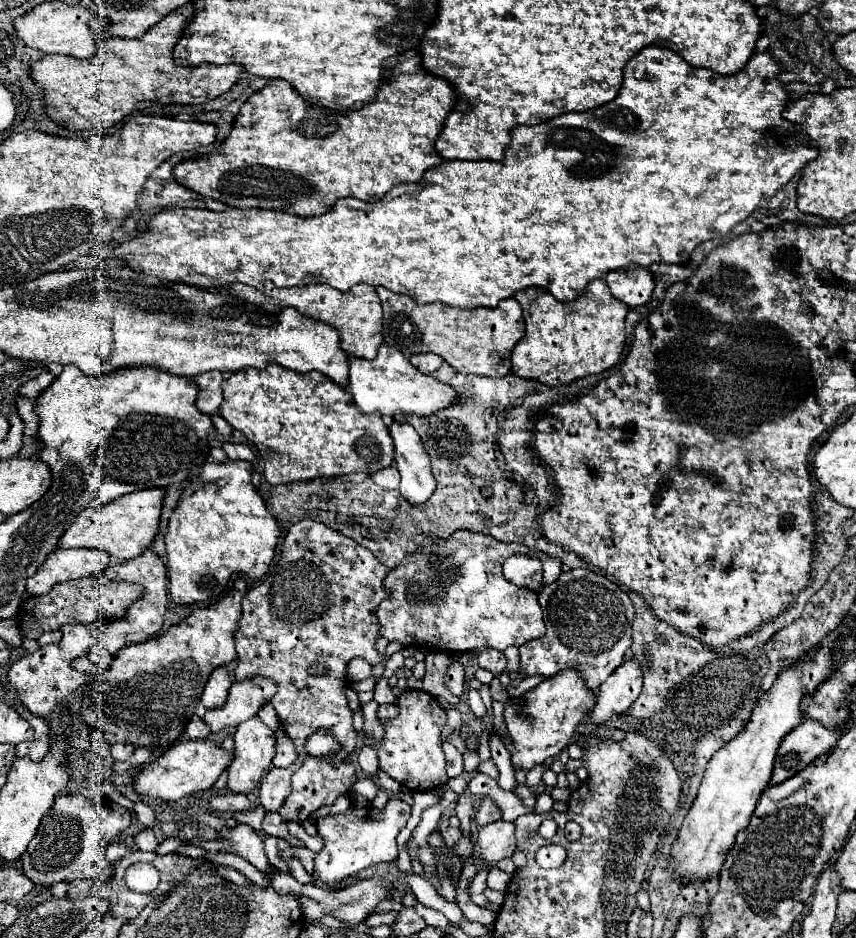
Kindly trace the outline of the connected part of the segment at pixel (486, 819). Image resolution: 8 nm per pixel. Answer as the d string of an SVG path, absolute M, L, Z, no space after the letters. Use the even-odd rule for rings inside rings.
M483 796L481 802L479 802L479 808L477 808L477 812L475 812L473 822L475 822L477 826L485 826L485 824L497 822L497 820L501 820L501 808L499 808L489 796Z

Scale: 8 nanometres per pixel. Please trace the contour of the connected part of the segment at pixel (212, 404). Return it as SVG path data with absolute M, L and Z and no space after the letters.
M207 374L209 378L197 378L197 386L199 386L199 394L195 400L195 406L199 412L203 414L215 414L219 404L221 404L221 386L219 386L219 378Z

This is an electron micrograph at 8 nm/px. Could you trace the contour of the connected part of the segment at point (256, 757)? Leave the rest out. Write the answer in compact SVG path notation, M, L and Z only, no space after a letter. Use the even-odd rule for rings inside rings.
M259 716L241 722L235 728L235 758L229 772L229 790L247 794L259 786L265 770L275 756L275 732L259 720Z

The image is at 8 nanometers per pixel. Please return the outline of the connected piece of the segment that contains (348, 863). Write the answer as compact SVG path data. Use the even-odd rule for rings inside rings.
M389 800L383 810L377 810L375 806L367 808L355 808L351 806L345 814L335 816L323 816L317 818L315 826L319 830L319 836L323 836L323 850L315 854L315 880L323 886L335 886L343 882L345 878L357 874L359 870L365 870L379 862L391 862L397 858L397 834L407 824L411 816L411 806L405 800Z

